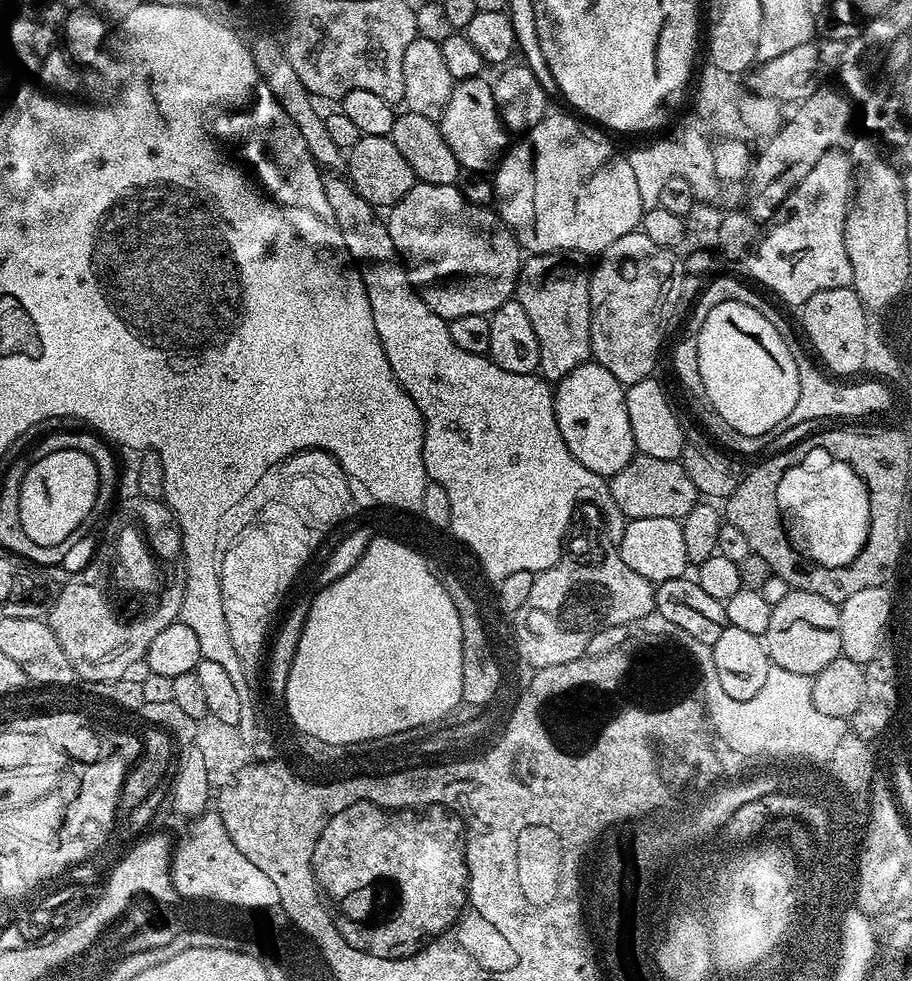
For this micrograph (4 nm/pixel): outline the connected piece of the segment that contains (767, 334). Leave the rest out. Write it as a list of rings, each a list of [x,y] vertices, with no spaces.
[[[727,300],[722,306],[714,306],[703,313],[704,321],[700,332],[695,333],[698,344],[698,370],[701,372],[702,384],[706,388],[712,408],[722,416],[728,426],[748,436],[775,433],[778,422],[786,418],[798,401],[798,368],[773,321],[767,320],[754,306],[742,302]]]

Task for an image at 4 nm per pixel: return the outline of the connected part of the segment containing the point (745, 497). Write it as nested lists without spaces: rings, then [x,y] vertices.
[[[777,456],[776,464],[772,464],[767,458],[761,459],[760,465],[748,477],[745,475],[739,481],[734,492],[726,499],[726,506],[728,506],[728,512],[726,508],[727,523],[733,524],[742,532],[743,537],[749,542],[751,551],[758,554],[758,558],[766,558],[772,575],[782,578],[788,584],[789,589],[818,594],[839,606],[843,604],[846,598],[850,598],[850,594],[858,594],[856,588],[824,588],[823,570],[814,567],[809,567],[807,570],[798,570],[798,565],[794,562],[794,553],[788,552],[788,543],[786,542],[786,534],[782,534],[782,525],[776,524],[776,508],[772,508],[772,480],[776,480],[776,472],[780,472],[780,464],[784,464],[784,460],[779,460]]]

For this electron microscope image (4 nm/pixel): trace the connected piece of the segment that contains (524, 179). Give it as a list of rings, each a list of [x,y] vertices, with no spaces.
[[[545,115],[544,119],[537,122],[533,128],[527,129],[526,135],[520,138],[525,138],[525,140],[520,140],[517,144],[515,141],[505,151],[502,159],[499,161],[498,167],[495,169],[495,172],[497,171],[496,176],[494,175],[494,200],[495,203],[500,203],[498,215],[512,229],[521,249],[528,251],[529,248],[529,253],[561,254],[560,252],[593,252],[593,254],[599,254],[607,250],[614,242],[618,242],[618,238],[622,238],[628,232],[637,231],[638,225],[642,220],[642,213],[645,211],[643,200],[639,197],[637,179],[634,176],[634,171],[630,168],[627,155],[623,151],[621,153],[616,152],[615,146],[603,136],[605,133],[599,127],[585,122],[575,115],[572,115],[573,117],[552,115]]]

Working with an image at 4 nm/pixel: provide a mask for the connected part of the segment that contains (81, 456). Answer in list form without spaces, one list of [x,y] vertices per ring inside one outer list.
[[[54,450],[46,458],[32,462],[22,478],[20,502],[22,528],[42,546],[68,540],[90,514],[98,494],[96,463],[82,450]]]

